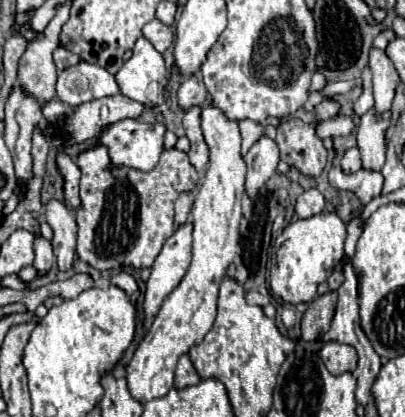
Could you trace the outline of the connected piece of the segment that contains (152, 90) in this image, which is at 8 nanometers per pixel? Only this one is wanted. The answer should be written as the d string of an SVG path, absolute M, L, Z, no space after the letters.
M138 38L132 58L116 72L116 82L124 96L144 104L146 108L160 106L168 84L162 54L156 52L146 38Z

